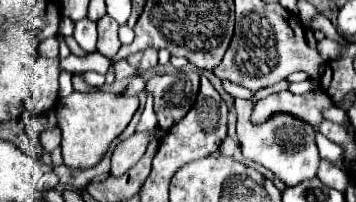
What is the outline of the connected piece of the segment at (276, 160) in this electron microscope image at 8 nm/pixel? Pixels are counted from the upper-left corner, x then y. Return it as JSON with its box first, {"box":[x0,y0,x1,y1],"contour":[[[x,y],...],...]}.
{"box":[235,98,321,186],"contour":[[[235,98],[235,110],[237,110],[237,136],[239,136],[245,158],[269,168],[287,186],[297,186],[303,180],[311,180],[317,176],[321,158],[319,158],[317,144],[315,144],[315,134],[317,134],[315,126],[287,112],[277,112],[269,116],[265,122],[255,124],[251,120],[253,116],[251,100]]]}

